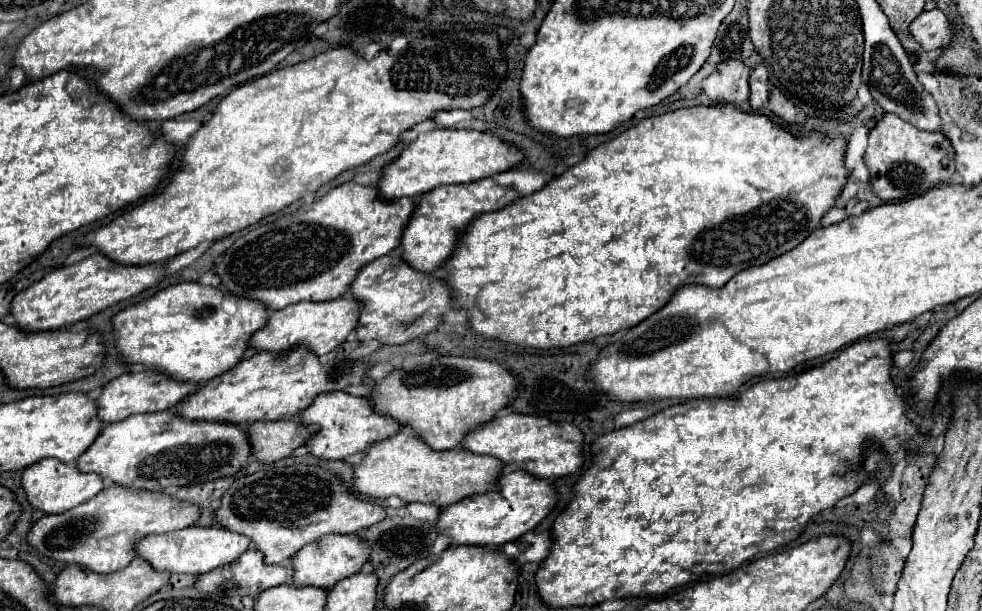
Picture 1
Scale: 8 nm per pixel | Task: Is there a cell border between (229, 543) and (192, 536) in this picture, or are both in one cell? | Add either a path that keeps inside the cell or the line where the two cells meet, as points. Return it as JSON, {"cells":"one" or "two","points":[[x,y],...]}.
{"cells":"one","points":[[201,546]]}

